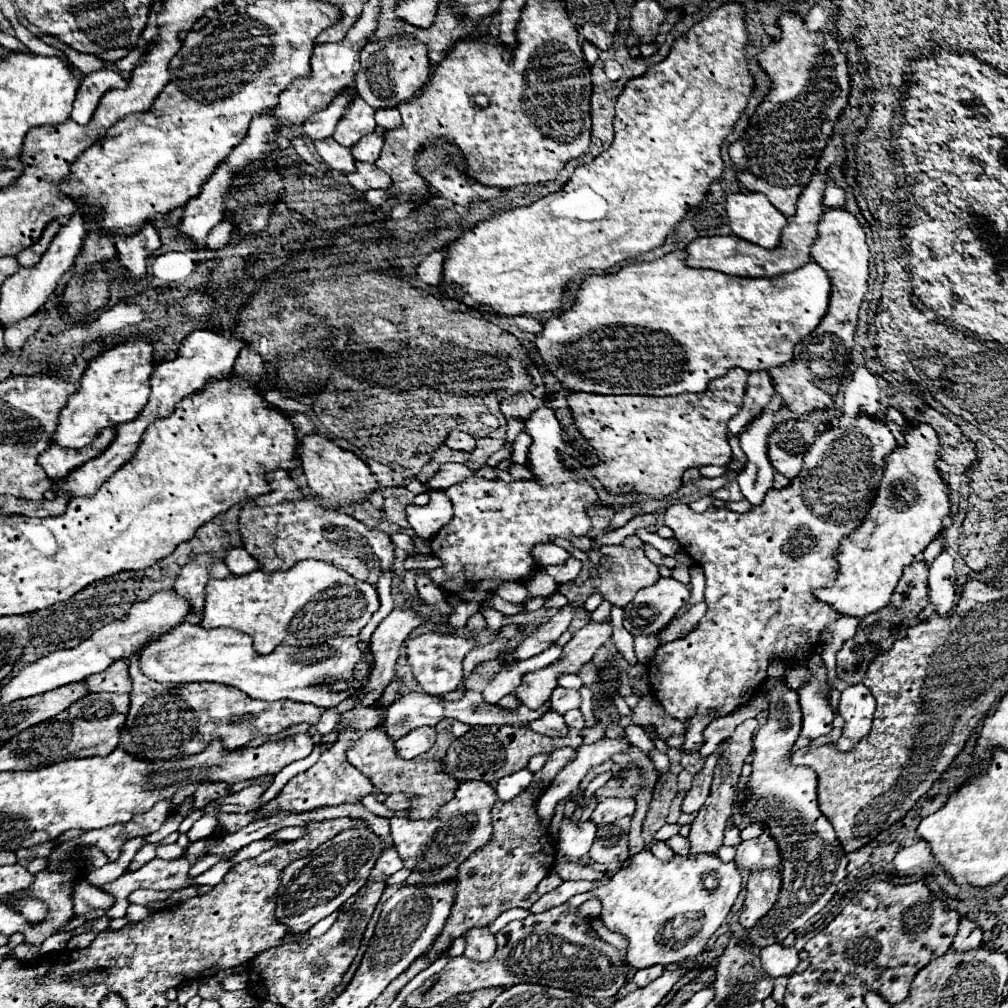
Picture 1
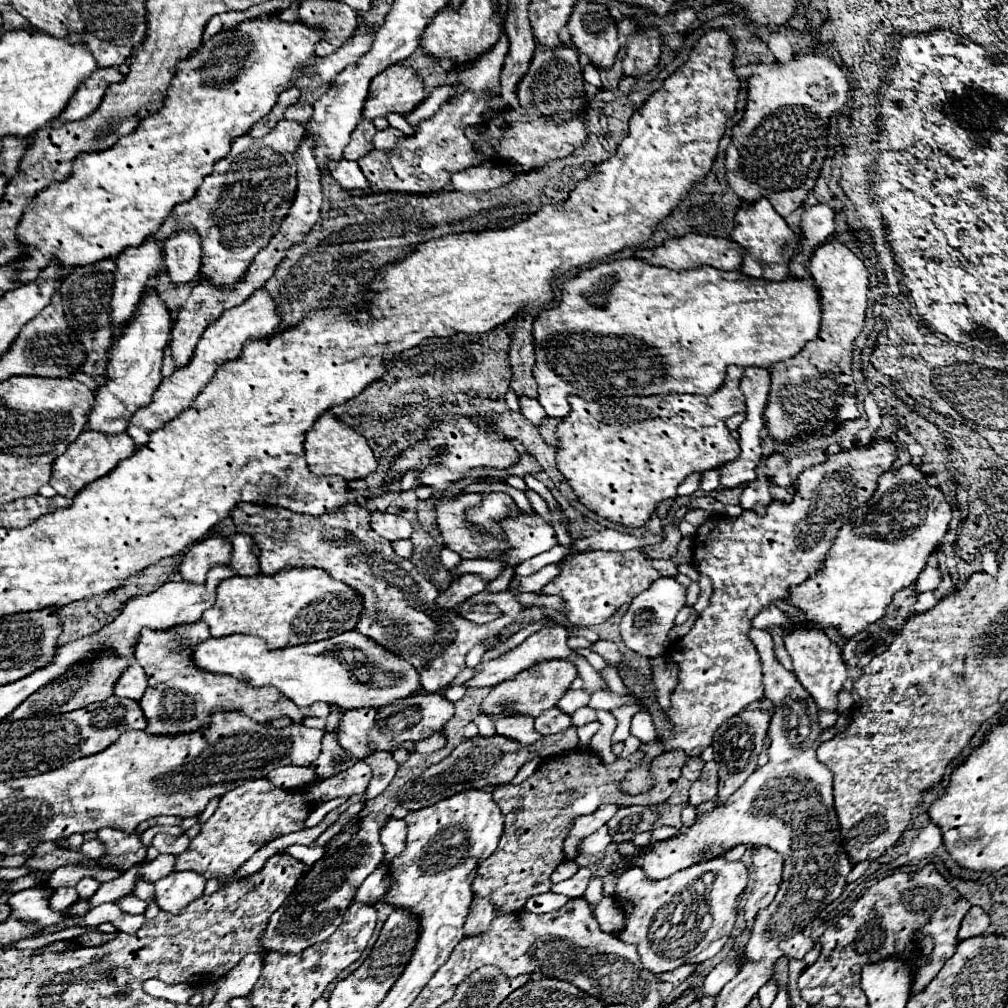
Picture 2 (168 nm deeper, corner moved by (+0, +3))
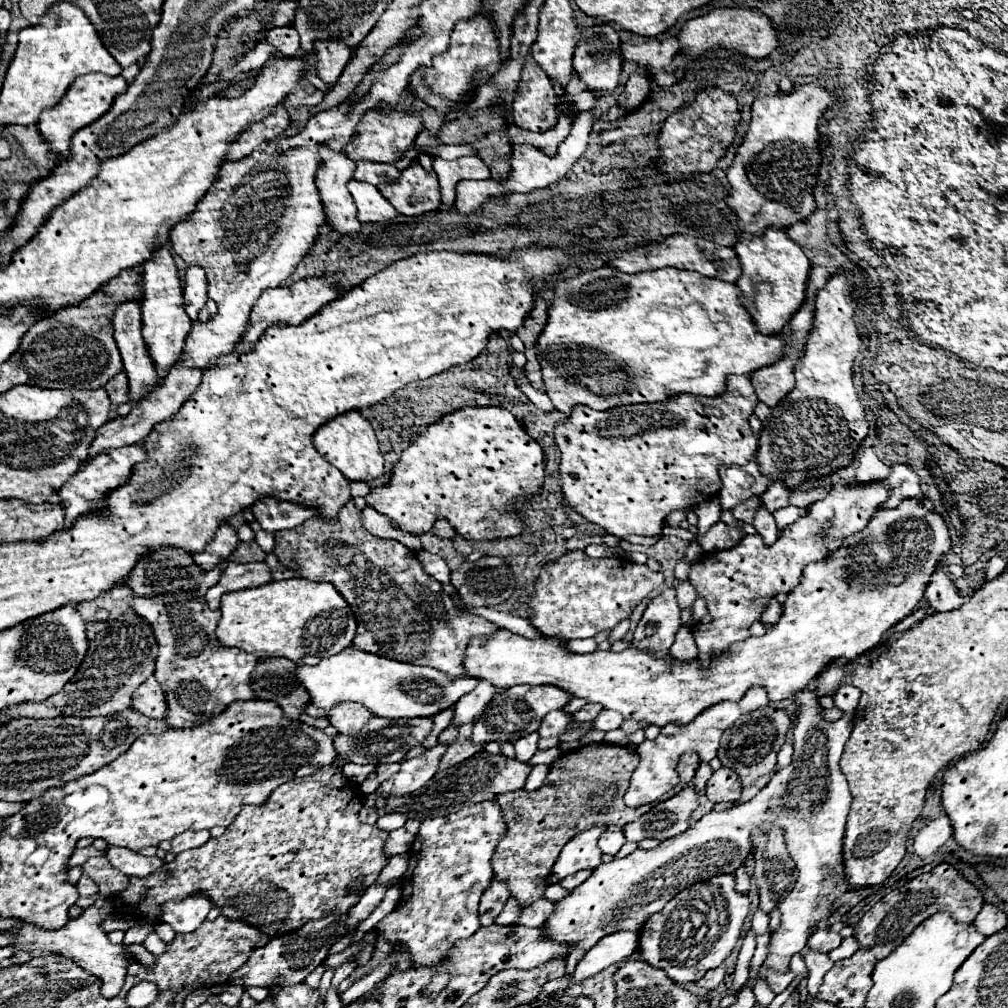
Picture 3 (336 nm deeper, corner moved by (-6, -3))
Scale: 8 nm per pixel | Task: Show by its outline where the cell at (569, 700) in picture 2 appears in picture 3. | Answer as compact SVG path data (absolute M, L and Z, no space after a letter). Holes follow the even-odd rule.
M585 704L579 712L573 714L573 720L577 720L577 722L593 722L599 716L601 710L603 710L601 704Z

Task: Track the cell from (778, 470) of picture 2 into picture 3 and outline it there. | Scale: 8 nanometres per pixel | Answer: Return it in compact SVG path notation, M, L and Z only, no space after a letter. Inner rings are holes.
M769 484L769 488L767 488L767 492L763 492L761 496L759 496L759 502L769 510L769 512L775 512L775 510L779 510L779 508L783 508L783 506L789 506L789 496L791 496L791 492L789 490L785 490L785 484Z

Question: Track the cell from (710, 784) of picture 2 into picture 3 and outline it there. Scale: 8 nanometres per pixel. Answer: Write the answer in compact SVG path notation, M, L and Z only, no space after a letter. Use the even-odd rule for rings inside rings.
M723 766L709 778L705 794L713 802L735 802L735 800L739 800L741 790L743 790L743 786L739 782L737 772Z

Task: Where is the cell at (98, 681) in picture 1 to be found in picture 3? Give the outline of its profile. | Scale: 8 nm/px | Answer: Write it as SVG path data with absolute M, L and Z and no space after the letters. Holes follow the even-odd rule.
M155 676L145 680L137 688L137 692L133 694L133 708L139 710L141 714L149 716L149 718L157 718L157 720L165 718L167 700L165 700L165 692L161 690L159 682L155 680Z

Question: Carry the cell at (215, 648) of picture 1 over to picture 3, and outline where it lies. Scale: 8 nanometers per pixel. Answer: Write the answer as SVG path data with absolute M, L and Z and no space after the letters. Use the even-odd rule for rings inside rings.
M347 648L341 654L323 658L317 666L297 668L297 678L311 696L317 708L329 710L337 702L359 702L369 708L375 716L383 718L433 718L435 714L451 708L457 700L469 694L477 680L473 678L451 678L429 666L415 666L395 662L383 656L369 656L367 652L357 652L357 648Z

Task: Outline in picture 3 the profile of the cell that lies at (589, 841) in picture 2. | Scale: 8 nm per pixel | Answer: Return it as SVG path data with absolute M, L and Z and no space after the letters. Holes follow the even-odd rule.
M605 830L599 838L599 848L601 852L607 852L607 854L617 854L623 844L625 844L623 830Z

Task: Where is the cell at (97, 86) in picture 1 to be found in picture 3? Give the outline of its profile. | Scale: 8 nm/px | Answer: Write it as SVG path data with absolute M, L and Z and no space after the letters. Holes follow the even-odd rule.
M85 74L81 78L77 78L65 92L65 96L61 98L61 104L45 110L39 116L37 128L43 136L43 140L49 144L51 154L55 156L69 156L71 152L71 136L89 126L91 122L95 122L97 118L101 118L111 104L115 102L115 96L123 94L127 90L127 82L123 80L123 76L107 76L107 74Z

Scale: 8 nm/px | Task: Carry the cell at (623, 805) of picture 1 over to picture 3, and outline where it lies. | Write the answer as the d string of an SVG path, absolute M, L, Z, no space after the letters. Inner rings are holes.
M589 828L581 832L577 838L573 838L569 844L565 844L545 884L557 884L565 876L575 874L585 868L595 870L601 864L601 850L597 846L597 840L603 830L605 828Z

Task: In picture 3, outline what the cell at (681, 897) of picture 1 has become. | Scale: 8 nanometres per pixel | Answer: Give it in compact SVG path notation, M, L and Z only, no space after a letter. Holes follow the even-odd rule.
M713 876L705 882L679 892L659 914L653 914L639 936L639 950L643 960L665 970L671 980L687 982L701 980L707 970L725 962L737 944L743 920L749 910L749 896L735 890L735 876Z

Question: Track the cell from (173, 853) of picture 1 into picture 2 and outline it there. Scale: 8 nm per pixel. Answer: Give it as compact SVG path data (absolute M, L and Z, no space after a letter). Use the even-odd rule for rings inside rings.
M157 834L153 838L153 846L159 850L159 852L167 852L167 854L175 854L179 856L181 852L185 852L189 848L189 838L185 834L181 836L169 836L169 834Z

